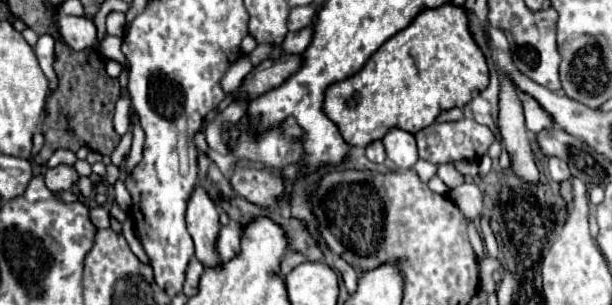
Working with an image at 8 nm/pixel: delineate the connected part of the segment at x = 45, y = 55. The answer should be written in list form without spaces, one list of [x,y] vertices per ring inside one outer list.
[[[41,35],[37,45],[35,45],[35,53],[37,53],[37,61],[41,71],[45,73],[47,81],[49,81],[49,91],[53,93],[57,89],[57,75],[53,71],[53,59],[55,59],[55,37],[53,35]]]

